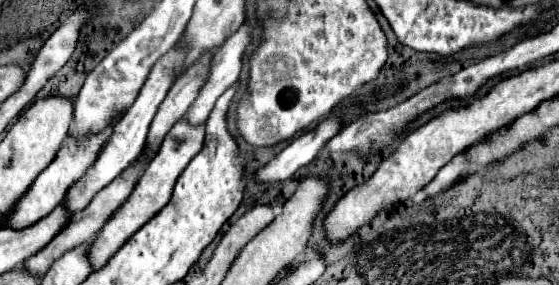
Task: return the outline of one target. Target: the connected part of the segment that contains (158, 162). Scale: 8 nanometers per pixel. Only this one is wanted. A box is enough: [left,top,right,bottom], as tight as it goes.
[91,117,205,269]

